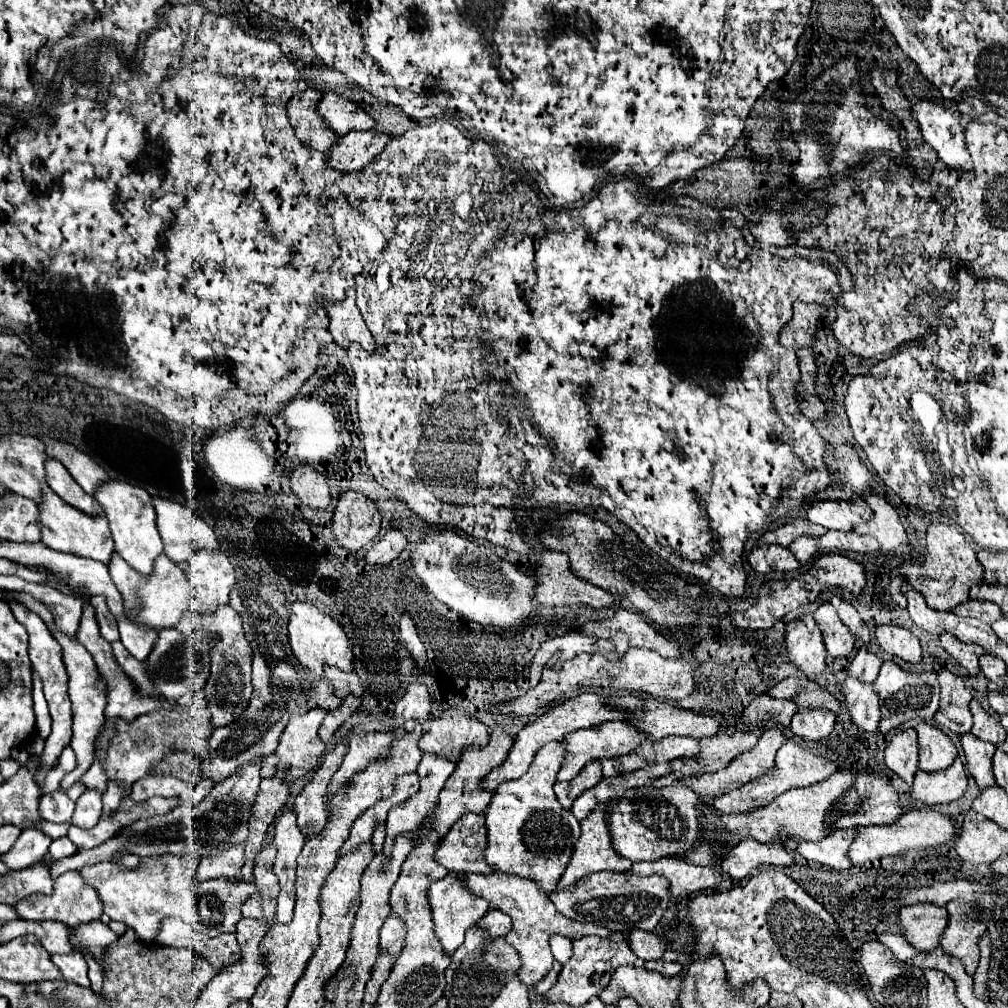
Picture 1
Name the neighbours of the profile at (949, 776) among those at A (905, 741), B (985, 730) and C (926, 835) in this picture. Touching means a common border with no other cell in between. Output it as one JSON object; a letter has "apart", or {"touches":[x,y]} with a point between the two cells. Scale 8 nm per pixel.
{"A":{"touches":[914,777]},"B":"apart","C":{"touches":[921,805]}}

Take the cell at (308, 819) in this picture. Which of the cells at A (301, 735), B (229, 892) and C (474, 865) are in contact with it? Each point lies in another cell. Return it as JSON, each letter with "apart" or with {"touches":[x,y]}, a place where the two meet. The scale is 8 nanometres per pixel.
{"A":{"touches":[320,763]},"B":"apart","C":"apart"}

